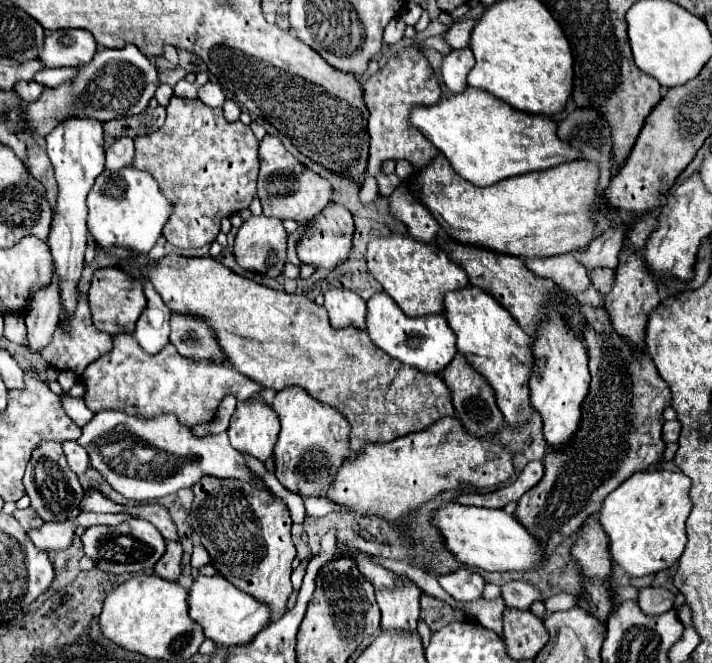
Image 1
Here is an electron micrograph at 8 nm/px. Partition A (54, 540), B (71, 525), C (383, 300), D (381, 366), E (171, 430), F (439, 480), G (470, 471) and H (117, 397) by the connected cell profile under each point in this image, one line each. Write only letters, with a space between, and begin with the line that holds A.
A B
C
D
E
F G
H

